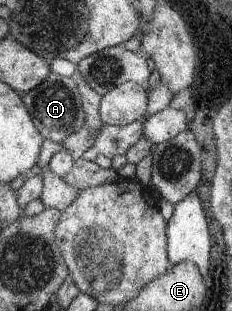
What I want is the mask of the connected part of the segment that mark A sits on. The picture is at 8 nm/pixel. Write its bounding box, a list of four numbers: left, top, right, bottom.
[22,74,84,143]

